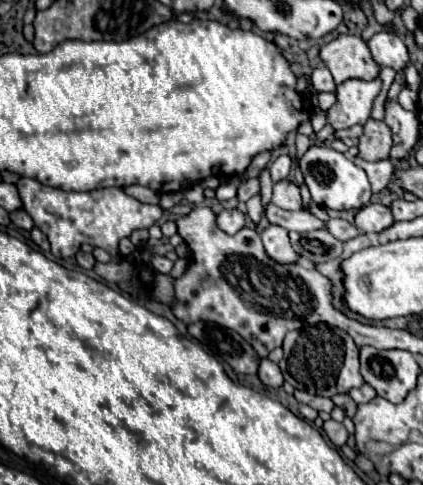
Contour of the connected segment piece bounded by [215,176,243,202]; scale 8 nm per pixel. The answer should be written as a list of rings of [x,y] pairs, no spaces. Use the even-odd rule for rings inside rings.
[[[233,176],[229,184],[219,186],[219,188],[217,188],[217,192],[215,192],[217,200],[221,200],[221,202],[223,202],[223,200],[231,200],[231,198],[235,198],[237,188],[239,188],[239,184],[241,184],[241,178],[243,178],[243,176]]]

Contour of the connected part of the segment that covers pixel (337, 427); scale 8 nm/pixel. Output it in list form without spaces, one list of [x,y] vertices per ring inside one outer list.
[[[327,420],[323,424],[323,430],[327,434],[327,438],[335,444],[335,446],[343,446],[347,442],[347,430],[341,422],[335,422],[335,420]]]

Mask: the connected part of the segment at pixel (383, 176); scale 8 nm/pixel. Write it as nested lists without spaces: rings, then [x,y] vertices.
[[[357,156],[353,162],[367,172],[371,188],[373,188],[375,194],[379,194],[391,182],[391,174],[393,174],[393,170],[395,169],[395,164],[391,159],[379,160],[379,162],[367,162],[367,160],[363,160],[363,158]]]

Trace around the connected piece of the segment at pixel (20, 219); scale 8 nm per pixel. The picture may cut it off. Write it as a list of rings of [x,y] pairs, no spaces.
[[[15,210],[15,212],[11,212],[11,222],[13,222],[17,228],[23,228],[23,230],[31,230],[31,228],[33,228],[33,220],[31,220],[31,216],[27,216],[25,210]]]

